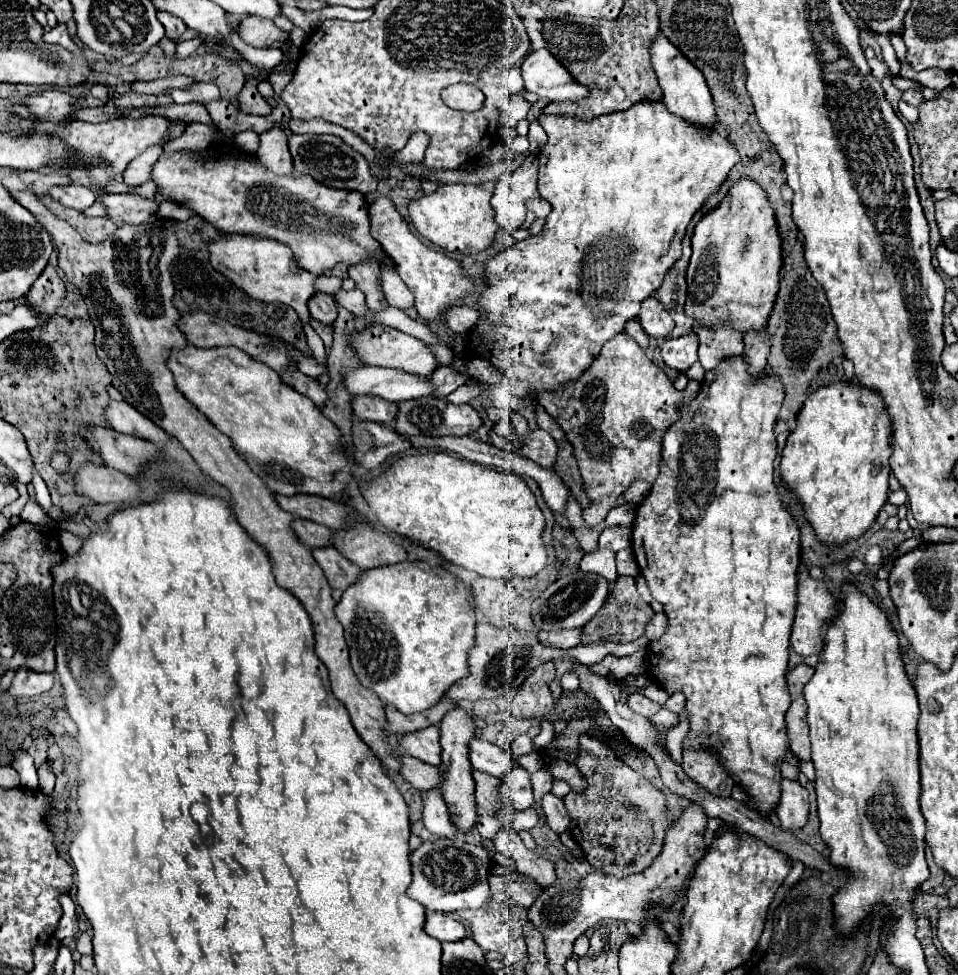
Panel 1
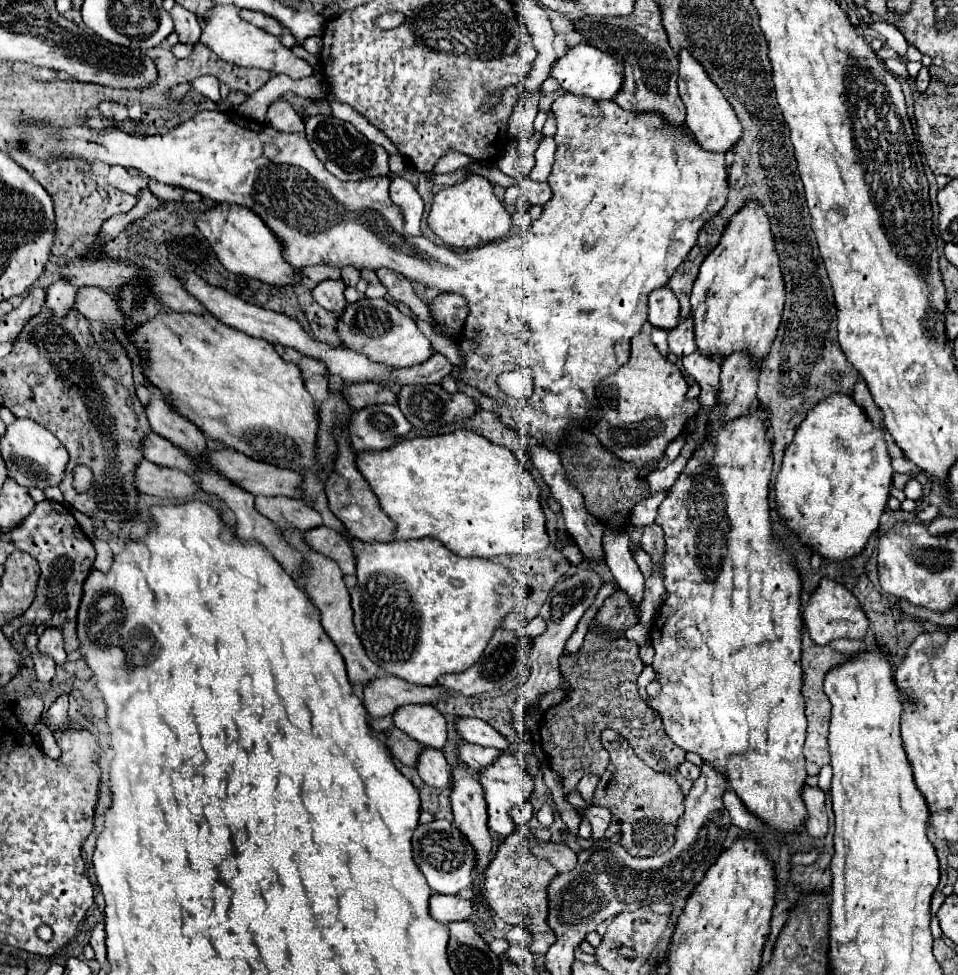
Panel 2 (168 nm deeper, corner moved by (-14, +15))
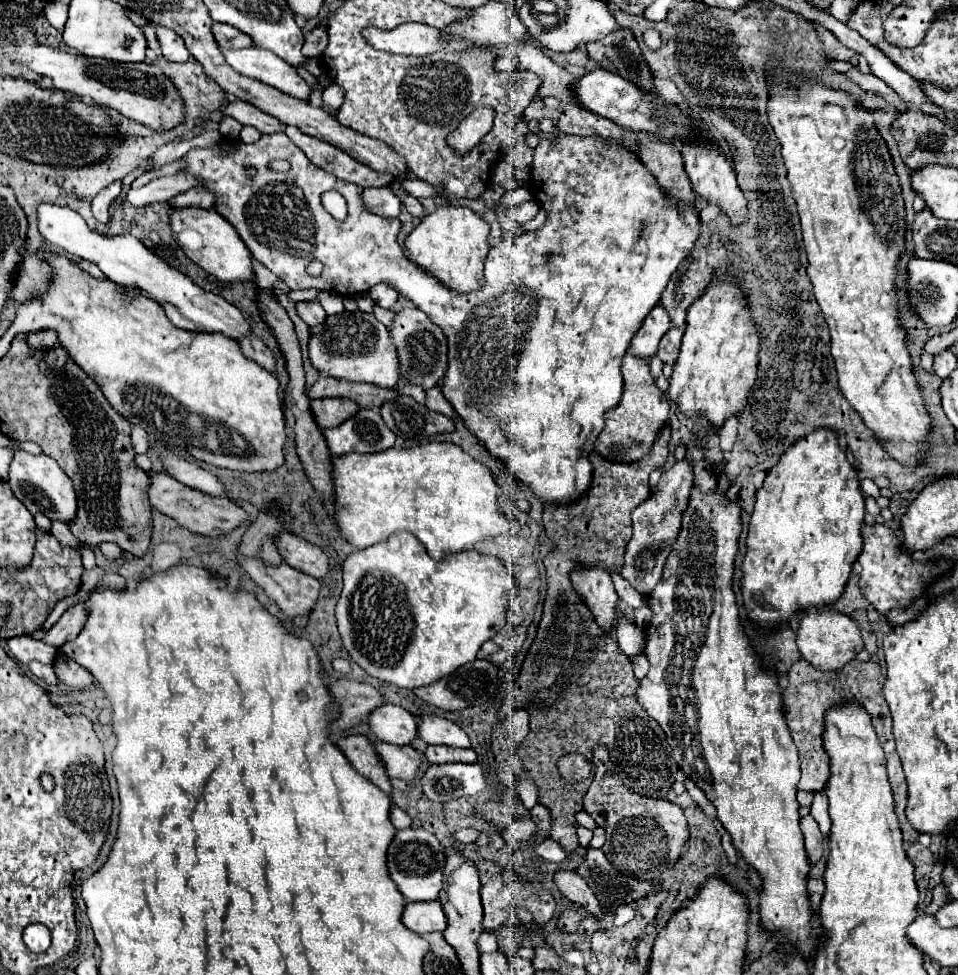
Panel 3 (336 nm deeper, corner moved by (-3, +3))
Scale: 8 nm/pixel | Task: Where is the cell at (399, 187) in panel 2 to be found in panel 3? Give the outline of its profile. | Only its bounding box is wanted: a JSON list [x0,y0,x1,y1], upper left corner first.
[362,188,400,218]

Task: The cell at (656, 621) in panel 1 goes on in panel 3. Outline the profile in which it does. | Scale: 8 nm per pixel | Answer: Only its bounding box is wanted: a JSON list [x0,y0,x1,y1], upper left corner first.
[620,436,704,590]

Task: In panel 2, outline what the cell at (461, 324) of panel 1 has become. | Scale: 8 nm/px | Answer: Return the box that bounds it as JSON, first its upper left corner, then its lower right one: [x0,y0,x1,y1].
[431,292,469,338]

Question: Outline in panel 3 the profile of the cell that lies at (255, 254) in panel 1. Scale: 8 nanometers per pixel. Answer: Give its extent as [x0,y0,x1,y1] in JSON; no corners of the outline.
[170,208,254,282]

